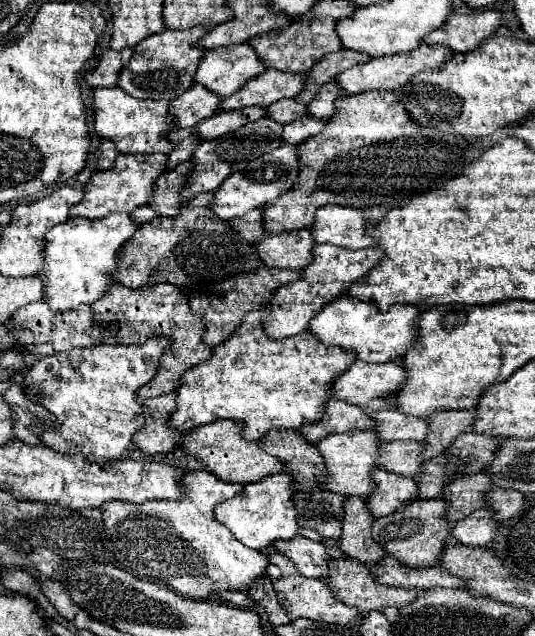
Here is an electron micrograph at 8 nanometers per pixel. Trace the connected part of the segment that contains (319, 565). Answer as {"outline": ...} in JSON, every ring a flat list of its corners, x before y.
{"outline":[[296,535,294,539,288,539,288,541,278,539,272,543,272,547,278,553,286,555,296,565,300,575,314,577,314,579,320,579,320,577,326,579,326,575,328,575,326,561,330,559,330,555,322,543]]}

